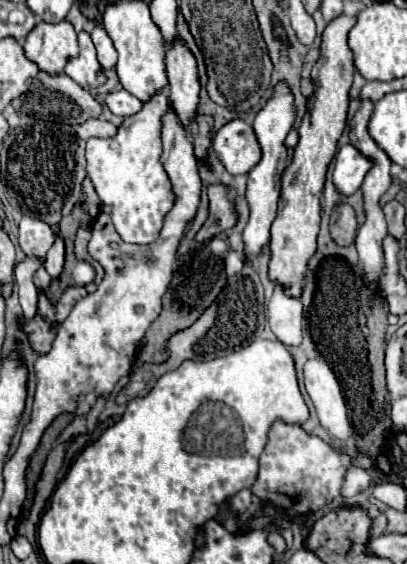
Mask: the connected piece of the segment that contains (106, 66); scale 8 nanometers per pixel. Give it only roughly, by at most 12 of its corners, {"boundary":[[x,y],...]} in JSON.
{"boundary":[[92,30],[102,70],[116,66],[116,54],[106,30]]}

